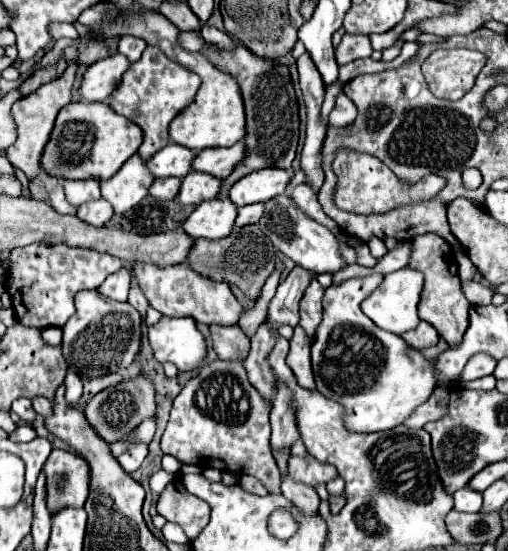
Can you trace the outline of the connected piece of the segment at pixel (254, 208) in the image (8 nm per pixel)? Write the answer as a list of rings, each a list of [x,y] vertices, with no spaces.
[[[251,203],[251,205],[239,207],[239,215],[237,215],[235,225],[243,227],[243,225],[249,225],[249,223],[257,223],[263,215],[263,209],[265,209],[263,203]]]

